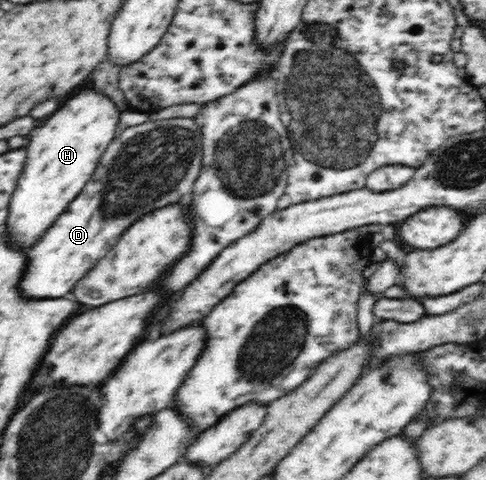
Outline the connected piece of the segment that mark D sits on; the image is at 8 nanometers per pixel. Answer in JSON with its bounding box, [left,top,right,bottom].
[18,117,203,298]

